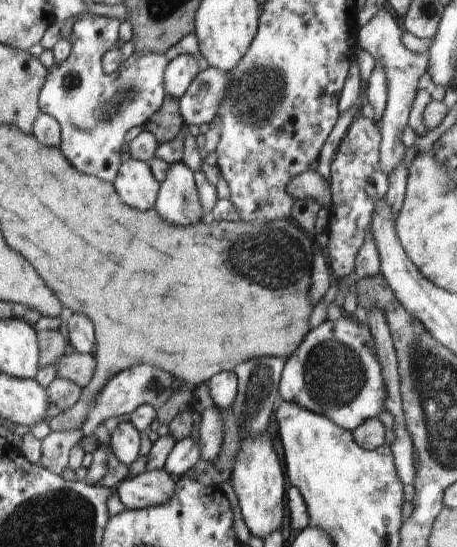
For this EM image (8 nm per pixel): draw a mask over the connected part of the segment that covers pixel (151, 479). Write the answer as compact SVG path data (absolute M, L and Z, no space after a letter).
M163 469L154 470L143 472L132 479L126 478L119 483L115 492L120 501L125 505L126 510L139 510L168 503L170 498L175 494L175 482L176 478L167 471Z

